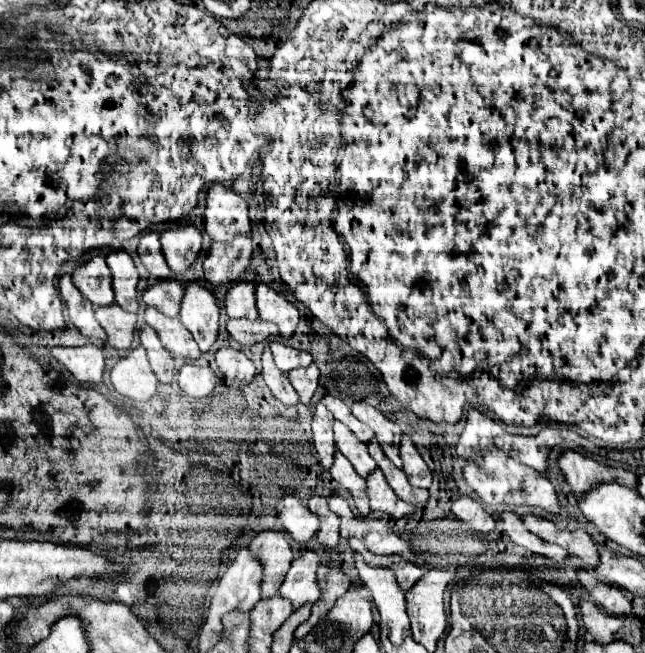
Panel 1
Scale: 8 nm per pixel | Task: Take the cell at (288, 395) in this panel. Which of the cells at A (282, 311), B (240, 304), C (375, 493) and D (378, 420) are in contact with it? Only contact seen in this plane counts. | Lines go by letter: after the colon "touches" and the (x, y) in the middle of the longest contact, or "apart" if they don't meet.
A: apart
B: apart
C: apart
D: apart

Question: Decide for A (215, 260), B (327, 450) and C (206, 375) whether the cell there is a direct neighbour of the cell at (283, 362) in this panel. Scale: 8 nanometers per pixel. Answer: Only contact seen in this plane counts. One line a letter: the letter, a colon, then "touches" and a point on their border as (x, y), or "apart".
A: apart
B: apart
C: apart

